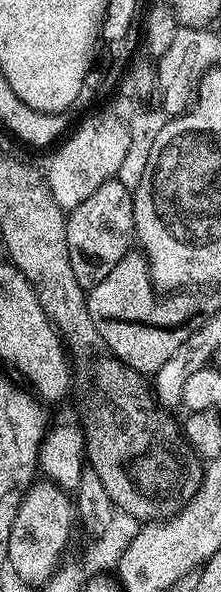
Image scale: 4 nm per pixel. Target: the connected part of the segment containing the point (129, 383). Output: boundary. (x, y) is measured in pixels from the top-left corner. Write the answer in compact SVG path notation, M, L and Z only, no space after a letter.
M113 357L94 359L82 371L82 383L75 382L73 394L82 395L84 455L96 469L101 484L112 501L139 521L170 521L179 515L193 495L199 491L204 463L184 438L183 432L169 419L167 412L156 402L152 387L143 376Z

